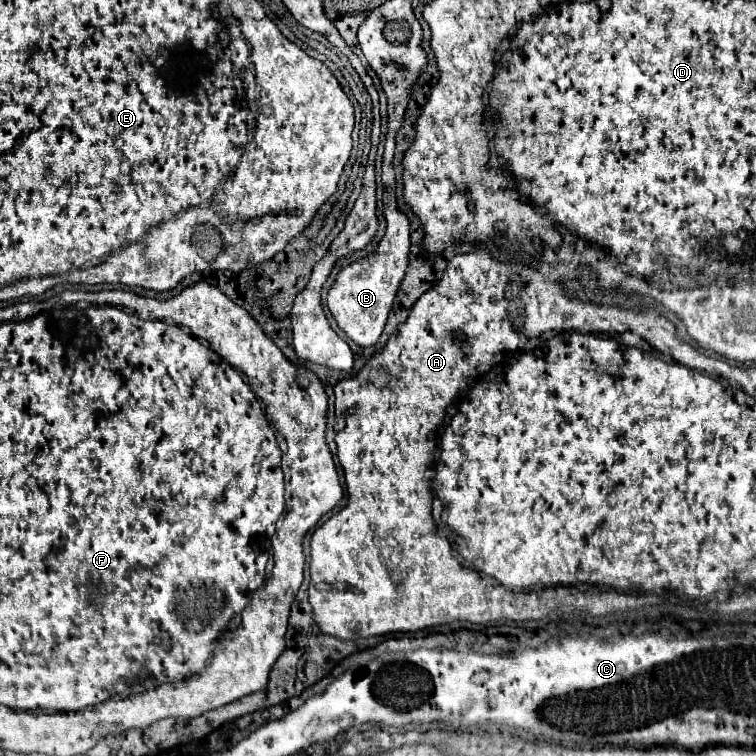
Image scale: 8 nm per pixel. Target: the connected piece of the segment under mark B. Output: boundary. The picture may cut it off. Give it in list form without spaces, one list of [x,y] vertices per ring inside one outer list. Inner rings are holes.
[[[385,183],[385,217],[387,217],[387,231],[379,243],[379,249],[369,257],[341,269],[335,285],[327,295],[327,305],[337,321],[337,325],[361,347],[371,347],[377,343],[385,321],[391,313],[395,295],[401,287],[409,265],[409,217],[397,209],[395,201],[395,183]]]

